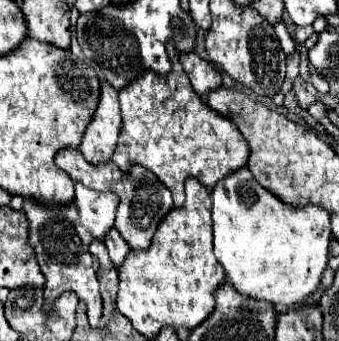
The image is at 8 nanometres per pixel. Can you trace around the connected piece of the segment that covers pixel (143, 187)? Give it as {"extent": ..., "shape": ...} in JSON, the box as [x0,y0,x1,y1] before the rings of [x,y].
{"extent":[55,147,173,247],"shape":[[[65,147],[59,155],[55,155],[55,163],[57,167],[61,167],[73,181],[83,183],[89,189],[95,191],[113,191],[119,195],[119,205],[117,205],[117,219],[115,219],[115,227],[119,229],[121,237],[133,247],[149,247],[151,237],[159,225],[159,221],[163,219],[163,215],[167,215],[173,209],[173,199],[171,193],[167,191],[167,187],[163,187],[163,183],[159,183],[159,179],[155,179],[155,175],[151,175],[151,171],[147,171],[145,167],[131,167],[131,171],[119,171],[119,167],[115,167],[115,163],[87,163],[87,159],[83,159],[81,151],[77,147]]]}

